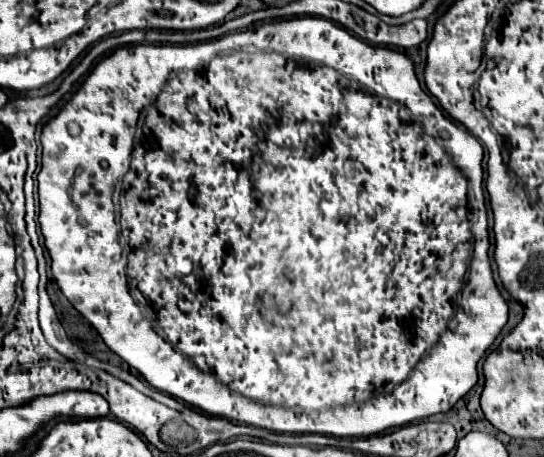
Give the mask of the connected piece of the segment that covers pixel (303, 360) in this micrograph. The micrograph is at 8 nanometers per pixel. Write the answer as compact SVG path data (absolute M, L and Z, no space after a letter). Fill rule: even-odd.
M303 16L303 18L277 20L277 22L261 24L255 30L232 32L213 41L194 44L167 44L165 46L164 44L157 44L157 46L155 44L133 44L133 46L117 48L115 52L111 52L109 56L105 56L103 60L99 60L93 66L93 70L87 74L87 78L81 84L81 88L57 112L57 116L53 116L43 126L43 130L41 130L41 146L43 146L43 150L41 150L41 170L39 170L39 176L37 176L37 182L39 182L39 208L41 208L39 210L39 224L41 224L43 238L45 238L45 246L47 246L49 256L51 256L51 274L53 274L59 290L67 296L67 300L75 306L75 310L79 310L79 314L85 320L91 322L91 326L99 332L103 342L117 356L121 356L131 368L135 368L153 388L157 388L159 392L165 392L165 394L169 394L173 398L185 400L187 404L191 404L191 406L195 406L195 408L199 408L199 410L203 410L207 414L229 416L229 420L237 420L241 424L253 424L253 426L259 426L259 428L265 428L265 430L271 430L271 432L331 434L331 436L339 436L339 438L381 434L383 430L399 428L399 426L417 422L421 418L429 418L433 414L451 410L453 404L459 398L463 398L477 384L477 364L483 358L483 354L487 352L487 348L493 344L493 340L501 334L503 326L507 324L507 302L499 294L497 284L493 280L488 254L490 247L488 217L487 208L485 208L484 189L481 188L481 184L483 184L483 144L475 136L471 136L463 126L459 126L457 122L451 122L441 112L441 108L431 100L431 96L427 92L423 92L423 88L421 88L421 84L419 84L419 80L417 80L415 72L413 72L413 62L403 52L397 52L397 50L385 48L385 46L365 44L357 36L349 34L347 30L343 30L341 26L337 26L337 24L333 24L333 22L325 20L325 18ZM247 46L263 50L263 52L247 52ZM143 108L145 108L145 118L143 118L143 124L141 124L141 136L135 140L133 132L135 132L137 118L139 118ZM71 124L79 126L79 134L71 134L69 132ZM125 166L129 166L129 170L123 176L123 186L121 186L121 196L119 196L119 224L121 224L121 228L117 230L111 194L113 194L113 186L115 186L115 174L121 174L125 170Z

